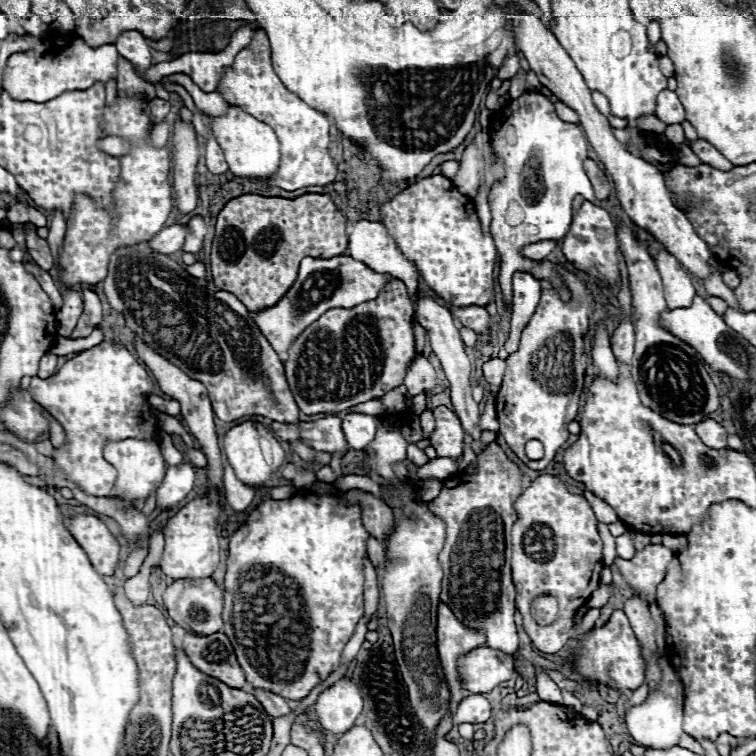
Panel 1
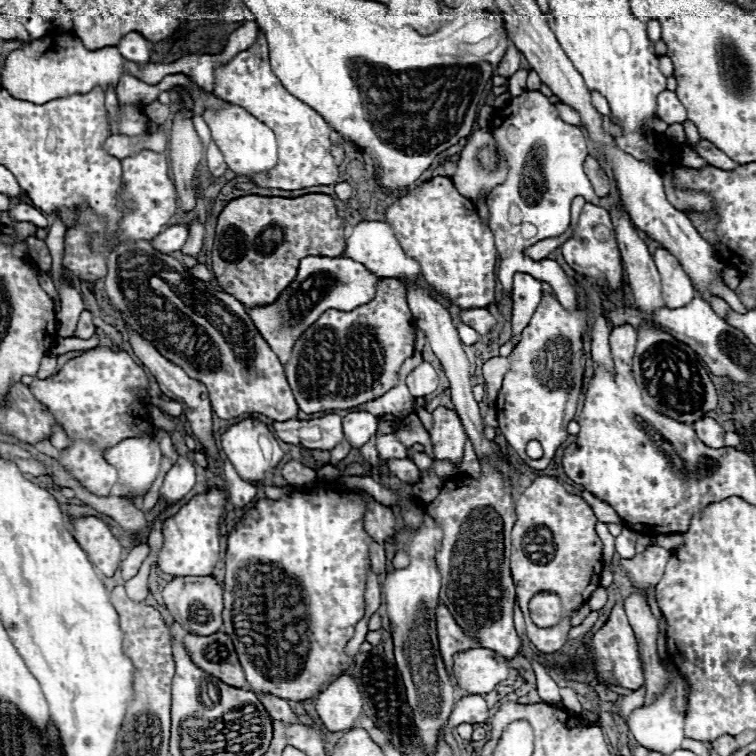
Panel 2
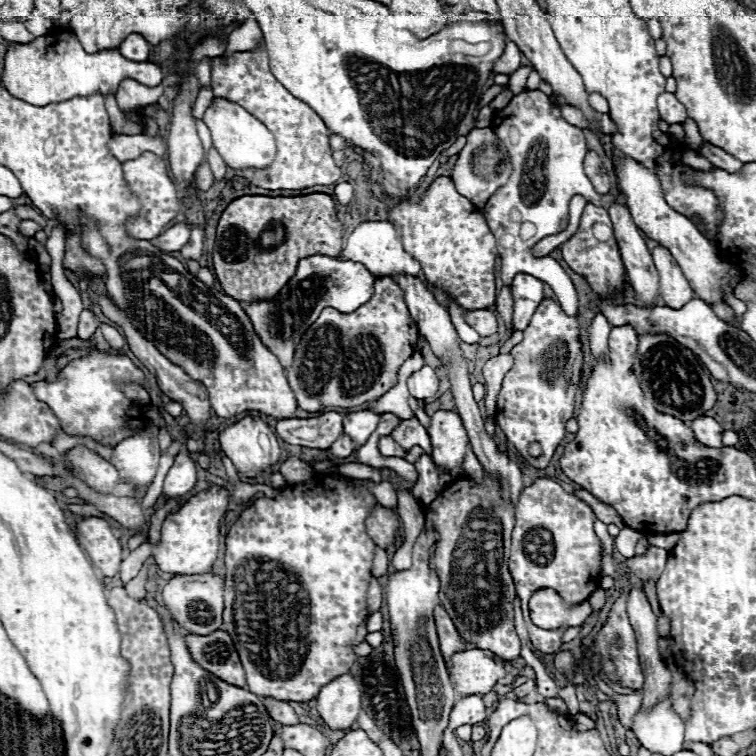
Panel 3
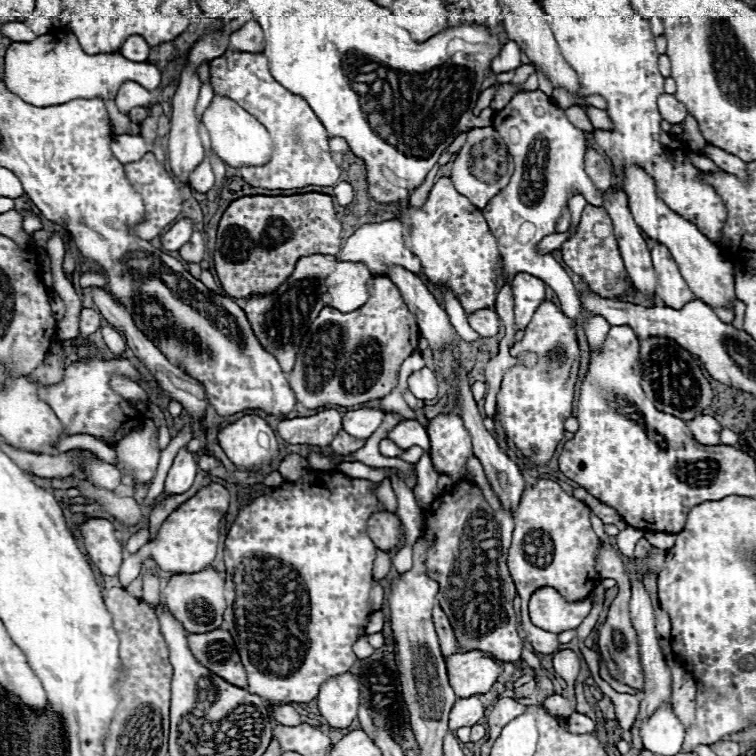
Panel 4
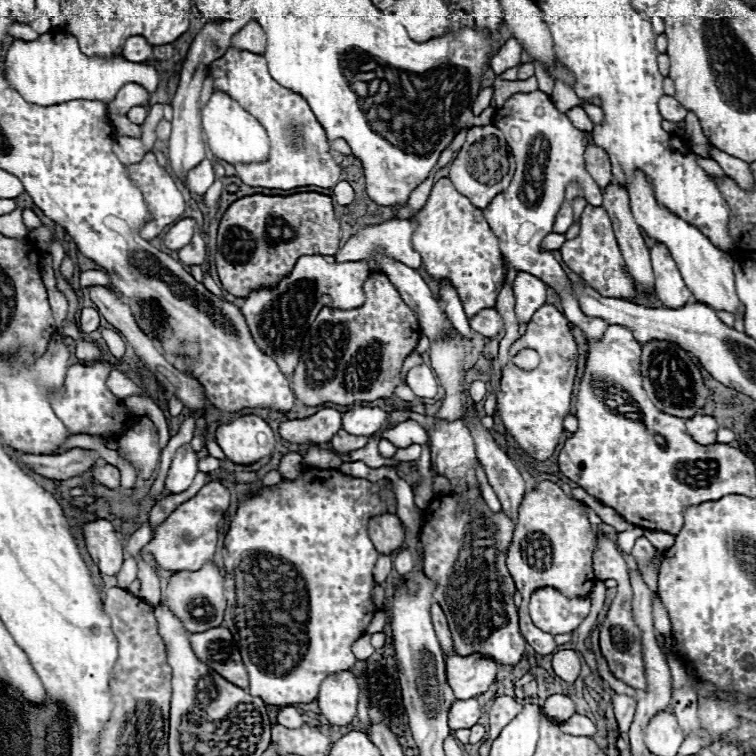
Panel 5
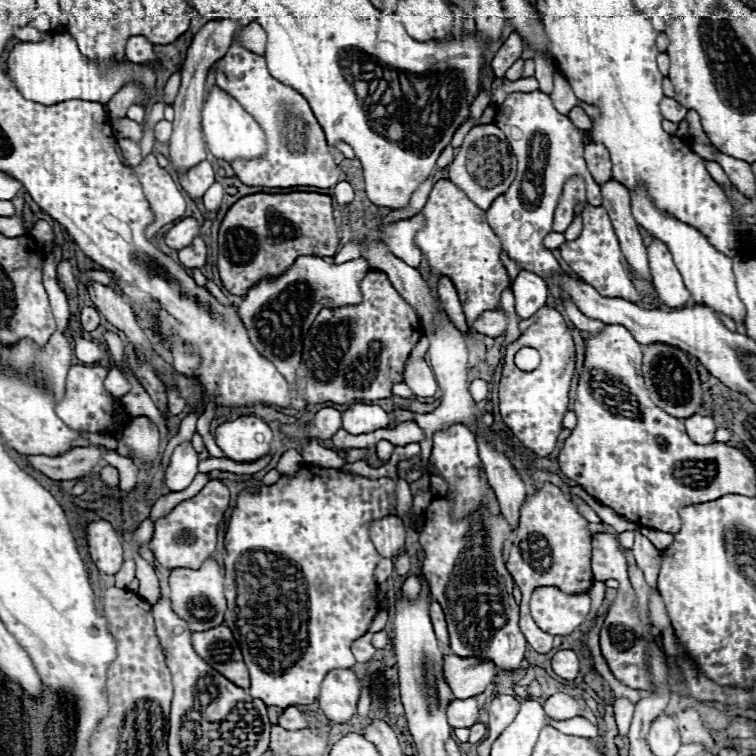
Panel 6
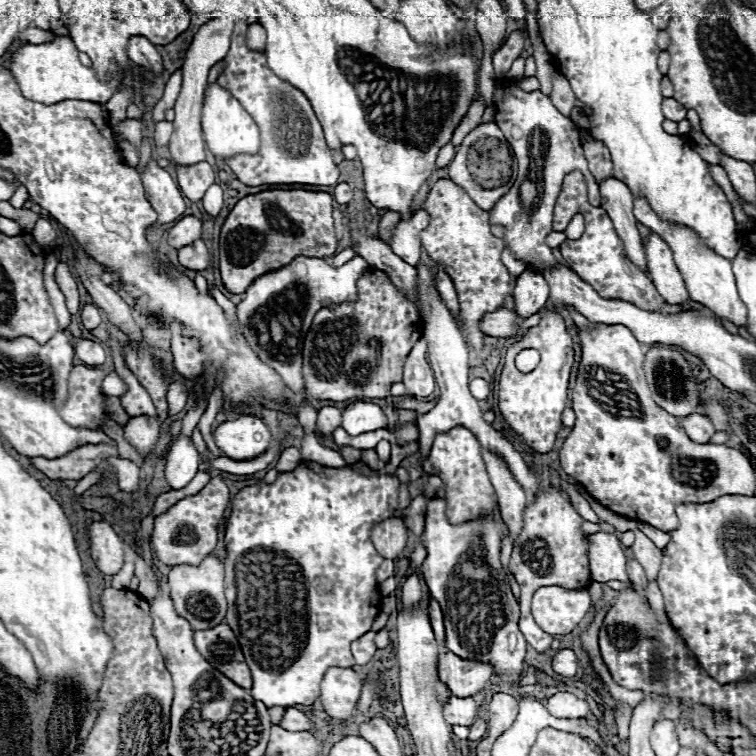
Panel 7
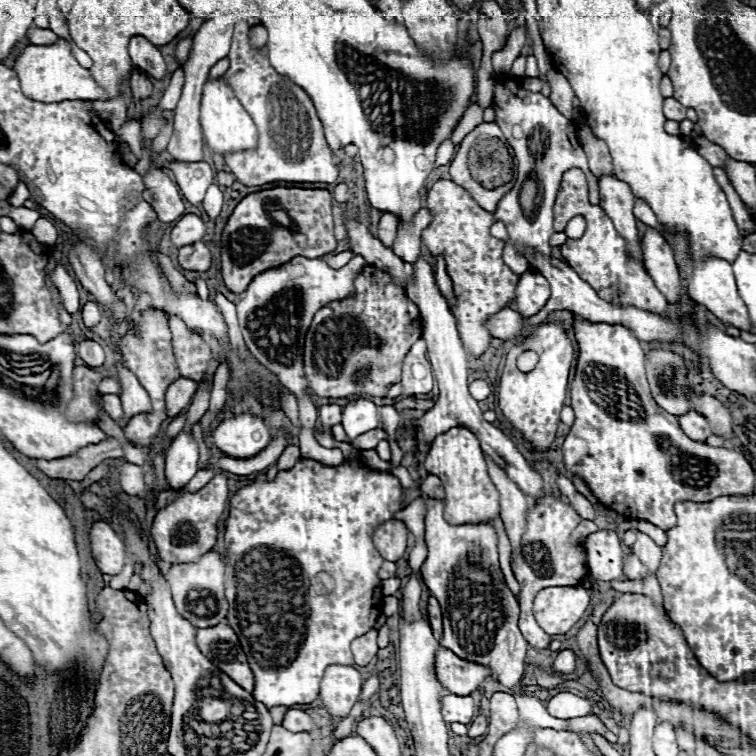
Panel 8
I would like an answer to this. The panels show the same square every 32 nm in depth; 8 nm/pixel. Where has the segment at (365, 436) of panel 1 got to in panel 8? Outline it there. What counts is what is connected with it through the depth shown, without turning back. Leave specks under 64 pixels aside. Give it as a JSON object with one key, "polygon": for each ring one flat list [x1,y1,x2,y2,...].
{"polygon":[[356,398,344,406,342,426,348,438,356,438,368,430,380,428,380,414,378,406,368,398]]}

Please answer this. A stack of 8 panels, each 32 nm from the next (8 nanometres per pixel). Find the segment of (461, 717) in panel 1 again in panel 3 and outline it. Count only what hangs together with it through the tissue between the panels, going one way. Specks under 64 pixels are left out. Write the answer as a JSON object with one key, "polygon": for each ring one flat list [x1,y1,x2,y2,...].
{"polygon":[[472,694,472,696,460,698,454,704,454,708,450,712,450,724,448,724,448,728,456,730,462,724,478,724,478,722,484,722,484,720,486,720,484,700,482,700,482,696]]}

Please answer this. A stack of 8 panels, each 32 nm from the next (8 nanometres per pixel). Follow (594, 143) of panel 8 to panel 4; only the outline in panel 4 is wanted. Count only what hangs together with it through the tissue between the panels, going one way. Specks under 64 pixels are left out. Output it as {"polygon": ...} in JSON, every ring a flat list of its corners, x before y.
{"polygon":[[588,150,586,152,586,172,592,178,592,182,596,184,596,188,600,192,606,192,612,186,612,174,610,174,610,166,604,154,600,154,598,150]]}

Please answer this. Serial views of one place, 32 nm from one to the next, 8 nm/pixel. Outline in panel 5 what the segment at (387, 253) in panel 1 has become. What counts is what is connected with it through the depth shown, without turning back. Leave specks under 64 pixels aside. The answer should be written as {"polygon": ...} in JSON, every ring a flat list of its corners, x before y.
{"polygon":[[386,220,386,222,382,222,382,224,372,224,372,226,364,226,360,232,356,232,340,250,338,250,338,254,334,256,336,258,336,262,356,262,356,260,364,260,364,262,368,262,368,266,370,266,370,270,372,272,382,272,382,268,380,268,380,264,376,262,376,254,380,252,380,254,384,254,386,258,390,258,390,260,400,260,400,264,408,264,408,268,416,268,416,270,420,270,420,256,418,256,418,252,414,252,412,250,412,246,410,246,410,236,412,236,412,232,414,232,414,228,416,228,416,224,414,222,408,222,408,220]]}

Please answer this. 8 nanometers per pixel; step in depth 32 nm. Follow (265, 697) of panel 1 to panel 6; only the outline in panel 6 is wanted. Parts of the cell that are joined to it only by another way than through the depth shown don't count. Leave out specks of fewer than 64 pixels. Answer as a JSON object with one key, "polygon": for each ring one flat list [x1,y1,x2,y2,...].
{"polygon":[[288,706,288,708,282,710,282,714,278,718,278,724,284,726,284,728,288,728,288,730,300,730,300,728,308,726,304,714,298,708,294,708,294,706]]}

